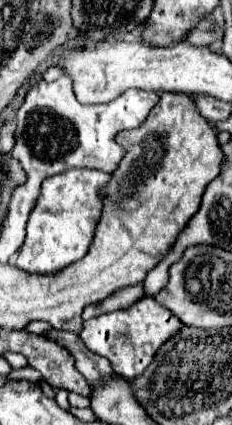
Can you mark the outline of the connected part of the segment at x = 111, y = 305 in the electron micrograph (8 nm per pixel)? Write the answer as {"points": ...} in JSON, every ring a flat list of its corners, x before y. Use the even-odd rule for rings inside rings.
{"points":[[134,285,134,287,130,287,130,289,118,289,118,293,112,293,110,297,106,297,106,299,94,303,94,305,88,305,88,307,82,311,82,319,98,317,98,315,110,313,110,311,114,311,114,309,126,309,126,307,134,305,134,301,138,301,138,297,144,297,140,285]]}

